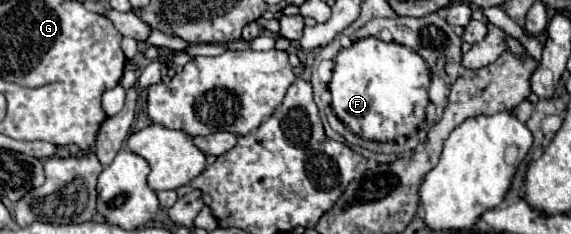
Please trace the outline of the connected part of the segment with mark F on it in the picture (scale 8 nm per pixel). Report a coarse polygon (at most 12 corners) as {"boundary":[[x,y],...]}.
{"boundary":[[400,43],[336,55],[332,109],[356,135],[396,141],[428,105],[426,61]]}

